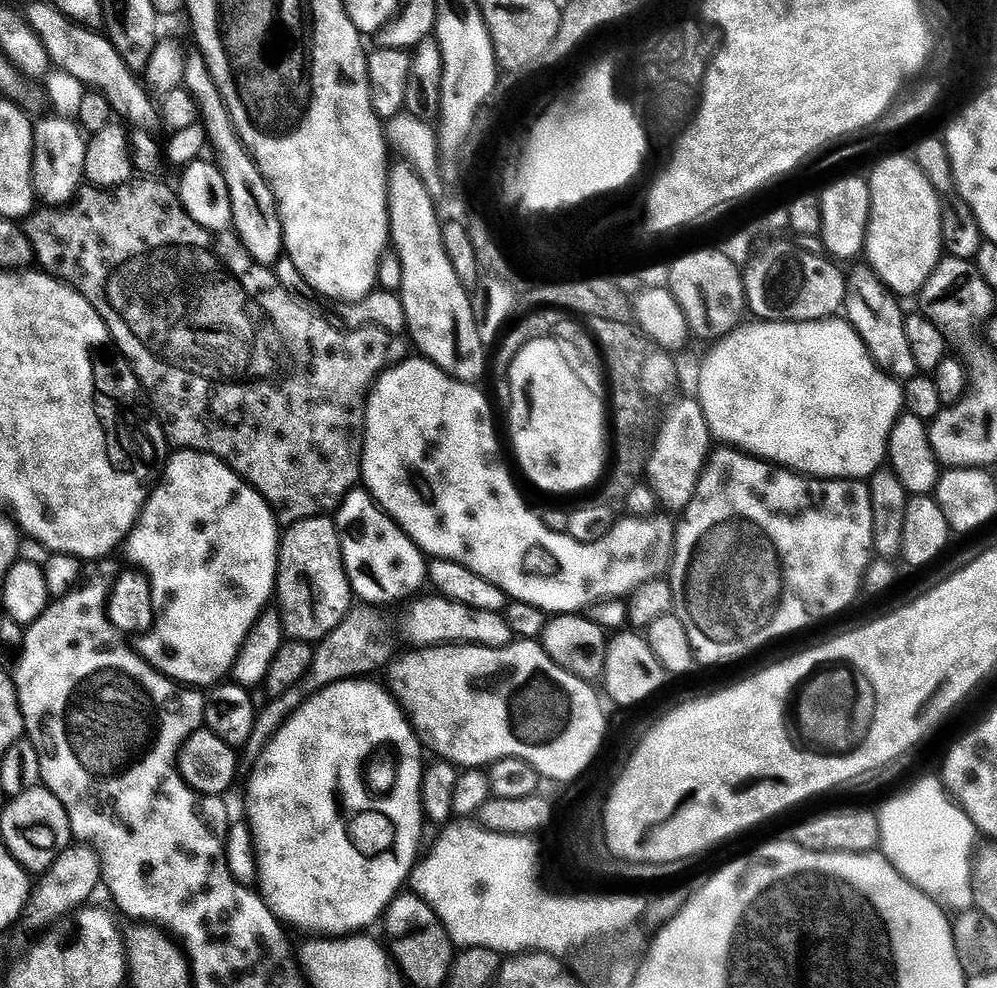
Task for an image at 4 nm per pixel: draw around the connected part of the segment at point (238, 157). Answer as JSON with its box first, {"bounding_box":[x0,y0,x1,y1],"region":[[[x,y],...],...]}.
{"bounding_box":[184,50,284,266],"region":[[[196,50],[187,57],[184,66],[184,83],[190,95],[196,99],[200,108],[207,143],[216,147],[215,159],[218,161],[220,173],[226,178],[226,186],[230,190],[230,206],[232,207],[232,228],[244,249],[254,258],[254,262],[263,266],[276,266],[282,260],[284,252],[284,231],[280,221],[280,211],[276,209],[276,199],[270,186],[252,160],[251,153],[244,147],[240,136],[236,133],[228,107],[210,74],[204,55]]]}

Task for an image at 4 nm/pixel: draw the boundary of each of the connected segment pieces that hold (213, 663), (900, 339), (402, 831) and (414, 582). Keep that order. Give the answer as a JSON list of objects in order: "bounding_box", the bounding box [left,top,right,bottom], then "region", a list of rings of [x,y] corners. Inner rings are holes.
[{"bounding_box":[126,450,282,690],"region":[[[183,450],[177,451],[175,455],[167,461],[163,469],[164,485],[161,488],[156,486],[151,489],[148,501],[144,504],[144,510],[140,513],[140,519],[126,541],[126,549],[128,548],[128,556],[132,559],[129,561],[133,565],[146,566],[152,568],[152,572],[156,572],[156,608],[160,608],[160,624],[156,624],[156,632],[152,634],[152,640],[148,640],[148,648],[144,648],[144,652],[148,652],[148,664],[151,660],[156,660],[156,669],[163,676],[168,676],[178,684],[191,686],[197,690],[208,690],[221,683],[231,673],[240,648],[244,645],[244,639],[248,637],[256,621],[264,615],[273,599],[276,591],[276,567],[280,557],[282,532],[272,507],[242,477],[234,470],[227,468],[218,458],[201,452]]]},{"bounding_box":[843,263,918,382],"region":[[[860,263],[855,265],[856,272],[849,271],[846,276],[848,289],[844,294],[843,315],[860,335],[868,353],[883,372],[900,382],[909,380],[911,376],[917,375],[918,369],[910,354],[910,346],[906,343],[905,309],[900,309],[901,301],[889,292],[871,267],[867,263]]]},{"bounding_box":[246,678,426,938],"region":[[[368,678],[343,680],[342,683],[331,684],[328,688],[323,688],[318,695],[311,696],[277,730],[275,738],[268,741],[263,752],[255,757],[256,765],[253,766],[252,777],[248,780],[246,823],[252,832],[258,891],[264,897],[264,905],[276,915],[277,920],[288,926],[293,924],[300,932],[312,932],[308,934],[316,938],[343,938],[361,930],[368,930],[384,911],[384,915],[389,911],[390,905],[401,895],[400,887],[409,883],[412,869],[416,867],[421,855],[420,835],[424,832],[424,824],[426,825],[424,804],[420,800],[420,787],[426,771],[426,764],[420,761],[422,741],[408,723],[400,706],[392,700],[388,690],[381,685],[379,688],[378,685],[371,684],[372,682]],[[375,752],[385,752],[392,759],[392,765],[371,764],[368,759]]]},{"bounding_box":[334,491,428,606],"region":[[[352,491],[336,509],[334,519],[348,581],[353,593],[359,599],[361,596],[365,605],[385,606],[407,596],[415,597],[415,592],[426,584],[428,564],[425,553],[367,491]]]}]

